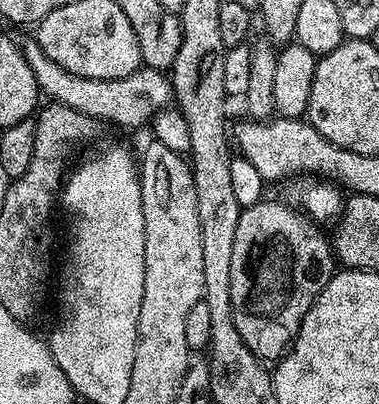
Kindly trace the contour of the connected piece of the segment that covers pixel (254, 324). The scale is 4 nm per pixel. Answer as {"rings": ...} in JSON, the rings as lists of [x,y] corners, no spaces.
{"rings":[[[268,201],[243,207],[238,216],[230,263],[230,300],[238,336],[256,358],[272,364],[296,341],[306,312],[337,273],[338,262],[331,241],[307,214],[295,205]]]}

